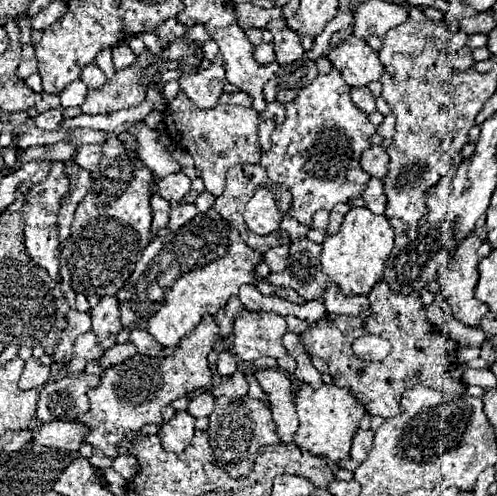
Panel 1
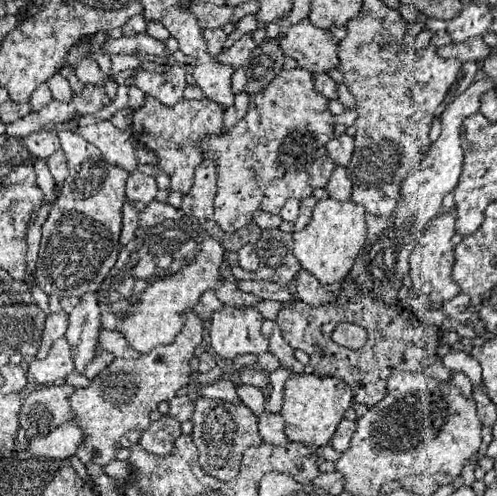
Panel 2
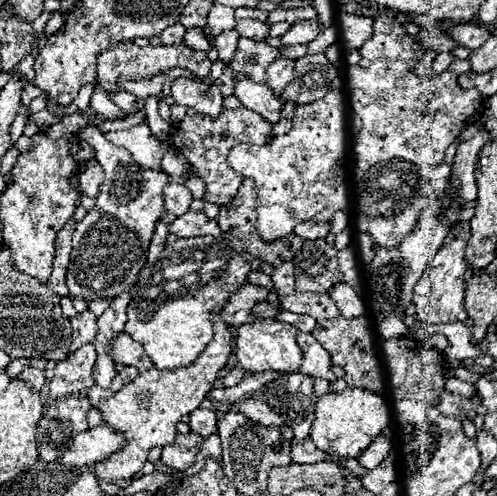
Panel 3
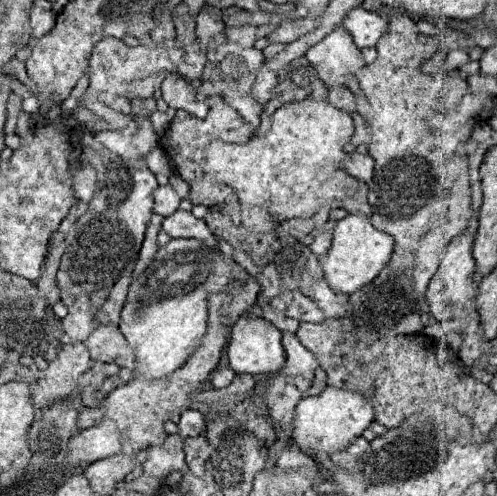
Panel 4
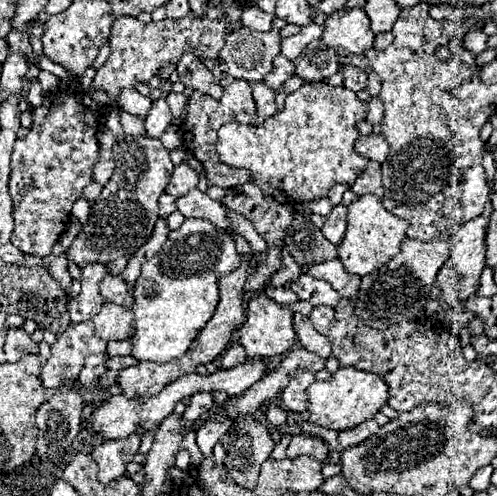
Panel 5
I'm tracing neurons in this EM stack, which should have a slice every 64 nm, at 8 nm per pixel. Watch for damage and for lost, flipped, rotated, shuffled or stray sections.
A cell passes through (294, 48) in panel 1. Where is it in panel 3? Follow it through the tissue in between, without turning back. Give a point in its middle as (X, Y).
(282, 72)

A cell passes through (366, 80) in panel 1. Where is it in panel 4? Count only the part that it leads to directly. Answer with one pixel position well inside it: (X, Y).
(336, 58)

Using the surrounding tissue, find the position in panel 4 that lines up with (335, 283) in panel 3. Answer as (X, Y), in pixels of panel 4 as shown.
(315, 286)

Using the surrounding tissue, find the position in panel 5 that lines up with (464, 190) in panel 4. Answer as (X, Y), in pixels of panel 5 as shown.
(478, 176)

